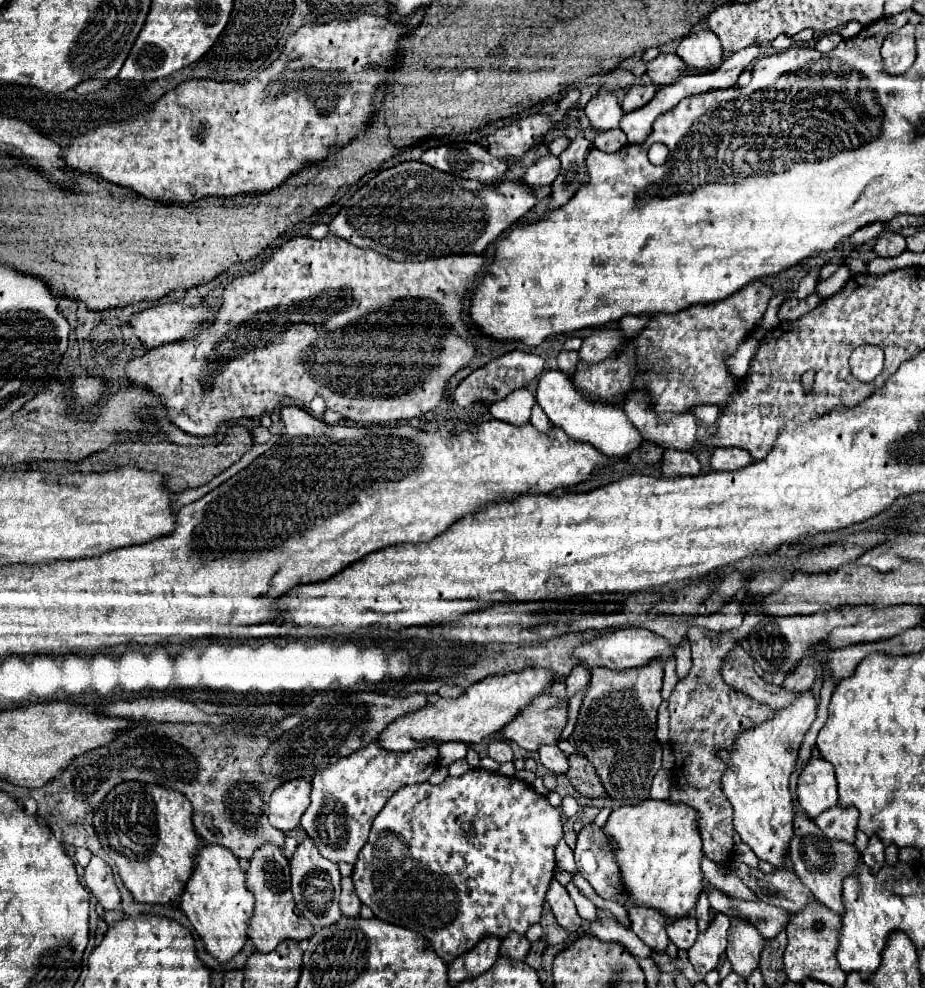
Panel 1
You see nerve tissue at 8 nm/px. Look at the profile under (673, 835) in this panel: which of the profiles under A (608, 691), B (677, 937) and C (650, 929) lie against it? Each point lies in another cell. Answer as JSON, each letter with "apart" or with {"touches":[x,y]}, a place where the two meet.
{"A":{"touches":[636,803]},"B":{"touches":[681,917]},"C":{"touches":[652,908]}}

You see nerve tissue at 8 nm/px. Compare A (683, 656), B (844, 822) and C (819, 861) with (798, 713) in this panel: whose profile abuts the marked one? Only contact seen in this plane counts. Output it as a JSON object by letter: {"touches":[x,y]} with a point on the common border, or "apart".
{"A":"apart","B":"apart","C":{"touches":[793,830]}}

